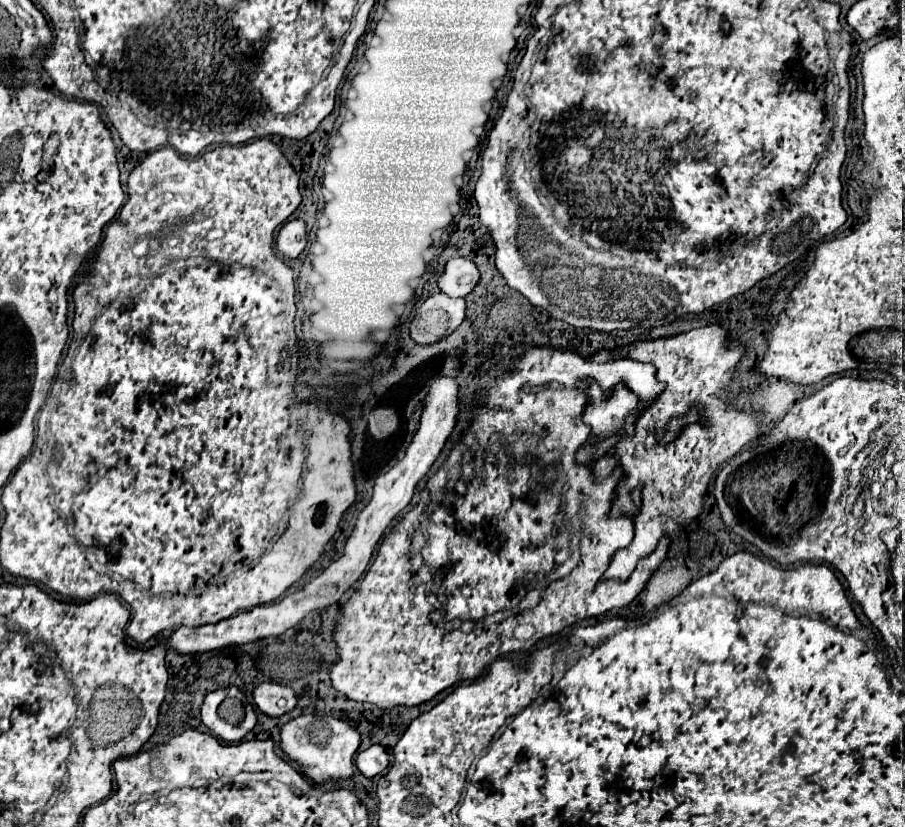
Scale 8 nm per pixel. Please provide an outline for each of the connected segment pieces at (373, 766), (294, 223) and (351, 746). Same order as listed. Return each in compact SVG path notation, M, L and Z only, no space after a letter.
M371 745L357 757L357 769L367 777L373 779L375 775L383 773L389 765L389 755L381 745Z
M301 219L287 221L277 235L277 251L283 259L297 259L307 245L305 223Z
M299 715L281 729L283 751L301 763L301 771L315 783L325 785L331 781L345 781L353 777L353 757L359 749L359 733L345 721L331 715Z

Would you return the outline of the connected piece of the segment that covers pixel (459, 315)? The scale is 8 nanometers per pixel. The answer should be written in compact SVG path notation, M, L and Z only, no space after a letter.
M435 293L419 307L411 323L411 337L421 345L437 343L463 323L465 311L465 299L453 299L445 293Z

